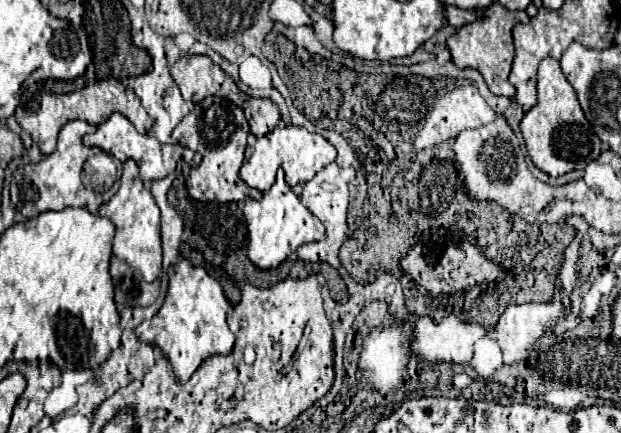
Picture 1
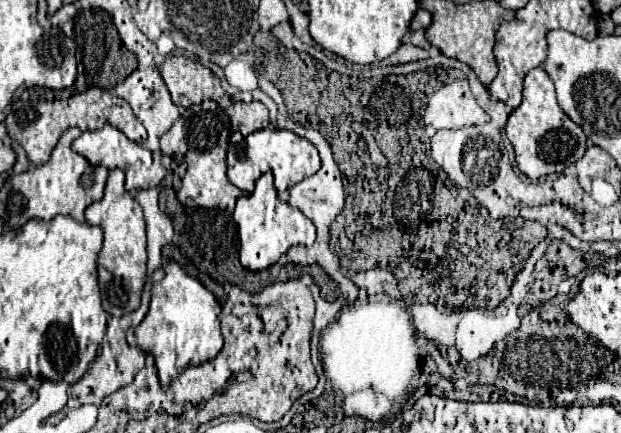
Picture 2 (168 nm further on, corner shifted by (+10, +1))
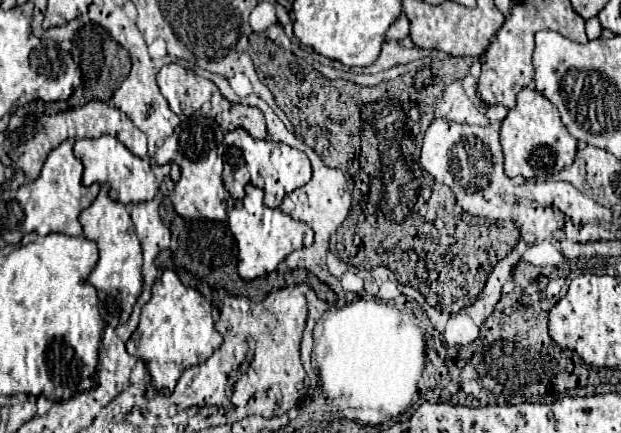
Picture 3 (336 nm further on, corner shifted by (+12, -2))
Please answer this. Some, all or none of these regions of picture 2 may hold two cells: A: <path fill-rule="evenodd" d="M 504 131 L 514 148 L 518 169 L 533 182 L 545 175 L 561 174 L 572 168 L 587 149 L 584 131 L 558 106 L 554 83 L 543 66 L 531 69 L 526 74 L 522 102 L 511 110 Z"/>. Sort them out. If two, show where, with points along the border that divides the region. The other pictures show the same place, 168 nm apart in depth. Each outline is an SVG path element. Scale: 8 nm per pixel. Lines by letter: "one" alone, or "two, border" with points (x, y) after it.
A: one

